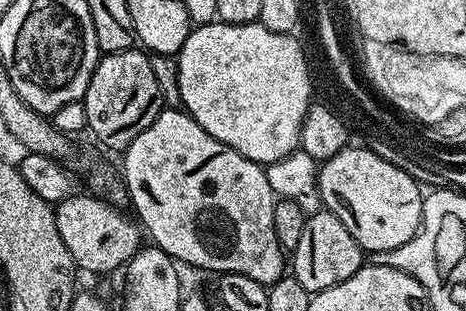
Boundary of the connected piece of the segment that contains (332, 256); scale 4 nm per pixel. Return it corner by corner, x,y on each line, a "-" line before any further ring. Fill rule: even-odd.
319,211
307,216
300,243
296,243
292,250
292,275
311,295
328,287
336,287
336,283
344,283
344,279
352,279
352,275
356,275
363,264
364,250
360,243
356,243
356,239
352,239
348,227
344,227
336,215

